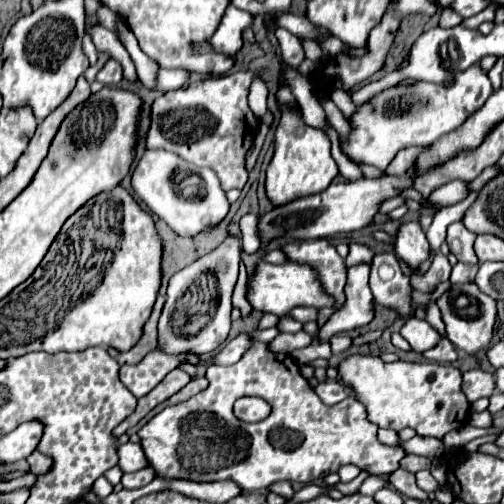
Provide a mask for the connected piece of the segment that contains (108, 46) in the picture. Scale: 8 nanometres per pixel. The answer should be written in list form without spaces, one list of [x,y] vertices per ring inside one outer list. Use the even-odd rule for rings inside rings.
[[[92,26],[92,40],[94,40],[94,46],[98,48],[98,52],[110,52],[112,58],[122,64],[124,78],[126,78],[128,82],[136,82],[136,80],[138,80],[134,62],[132,62],[132,58],[128,56],[126,48],[120,44],[120,40],[116,38],[114,32],[110,32],[110,30],[102,28],[102,26]]]

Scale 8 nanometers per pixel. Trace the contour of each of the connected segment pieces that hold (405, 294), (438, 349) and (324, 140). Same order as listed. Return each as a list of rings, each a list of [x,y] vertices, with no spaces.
[[[382,252],[374,256],[370,272],[370,290],[378,304],[392,306],[402,316],[410,314],[410,278],[402,274],[394,252]]]
[[[442,338],[434,348],[426,350],[424,356],[432,362],[440,362],[440,364],[448,364],[448,362],[454,362],[458,358],[458,352],[456,348],[452,346],[452,342],[448,342],[448,338]]]
[[[282,108],[282,118],[276,128],[276,150],[266,170],[266,196],[272,206],[284,206],[298,198],[318,194],[330,186],[338,176],[338,166],[330,156],[330,140],[322,130],[308,128],[302,116],[296,116],[290,108]]]

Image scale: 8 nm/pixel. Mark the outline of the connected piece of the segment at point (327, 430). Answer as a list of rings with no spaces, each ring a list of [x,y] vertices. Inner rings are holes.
[[[254,342],[254,346],[232,366],[210,366],[206,378],[210,386],[200,394],[192,396],[186,402],[176,406],[164,408],[156,414],[144,428],[140,428],[138,436],[142,438],[144,454],[148,454],[150,466],[156,470],[158,476],[166,478],[186,478],[196,482],[212,482],[212,480],[234,480],[240,484],[242,490],[254,492],[264,490],[272,482],[278,480],[296,480],[296,482],[312,482],[330,472],[338,472],[344,464],[354,464],[360,470],[368,472],[370,476],[392,474],[400,468],[400,460],[406,452],[400,446],[382,444],[376,438],[378,426],[366,420],[364,406],[356,402],[356,398],[348,396],[334,406],[326,406],[316,398],[316,392],[308,384],[308,380],[300,374],[296,362],[288,356],[288,366],[280,362],[278,354],[270,352],[264,342]],[[260,394],[272,406],[272,414],[256,424],[246,424],[238,420],[232,412],[232,406],[242,396]]]

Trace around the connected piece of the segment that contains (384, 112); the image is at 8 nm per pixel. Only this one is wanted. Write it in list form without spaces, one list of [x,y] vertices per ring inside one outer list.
[[[478,64],[456,74],[450,86],[428,82],[396,84],[372,96],[348,118],[350,134],[342,142],[342,152],[354,164],[368,164],[376,166],[378,170],[386,170],[386,166],[402,148],[430,146],[436,142],[436,138],[456,130],[456,126],[464,124],[468,116],[484,106],[490,94],[492,84],[488,74]]]

